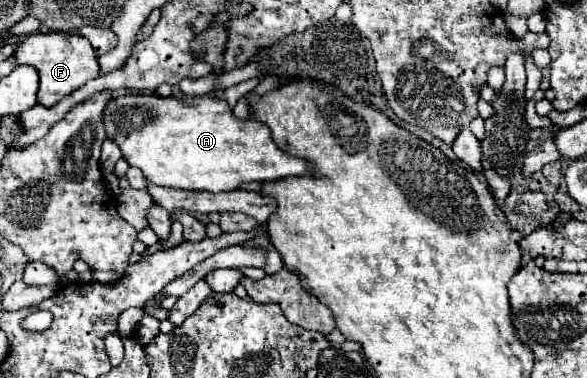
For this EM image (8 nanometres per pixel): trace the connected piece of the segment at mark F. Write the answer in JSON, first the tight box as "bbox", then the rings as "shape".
{"bbox":[16,32,98,108],"shape":[[[38,32],[28,36],[16,50],[16,64],[30,64],[40,74],[40,90],[38,90],[38,104],[50,108],[64,96],[72,94],[88,80],[98,76],[98,60],[90,42],[84,36],[68,34],[68,32]]]}

